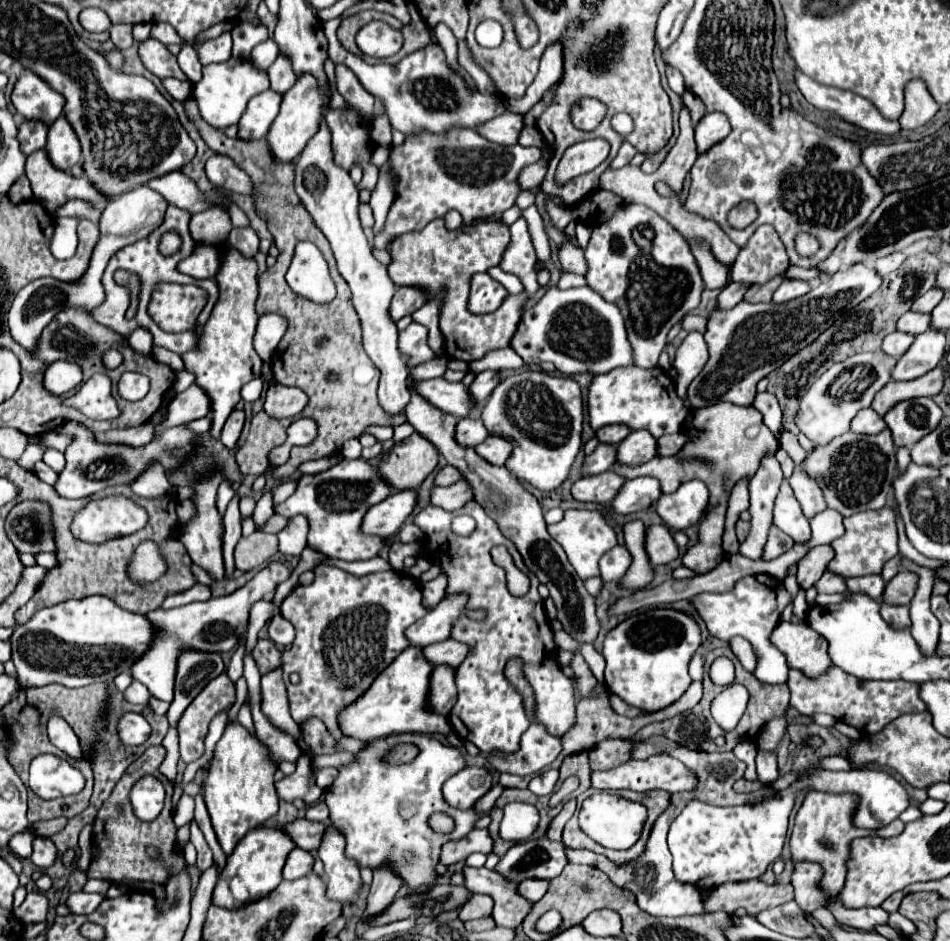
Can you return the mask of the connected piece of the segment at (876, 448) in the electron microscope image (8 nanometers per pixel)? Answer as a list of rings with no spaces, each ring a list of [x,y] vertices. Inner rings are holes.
[[[884,429],[880,435],[856,435],[848,431],[826,445],[816,445],[800,469],[822,485],[822,493],[830,509],[850,517],[854,513],[882,509],[886,505],[892,489],[892,477],[896,473],[894,453],[896,447],[892,443],[890,429]]]

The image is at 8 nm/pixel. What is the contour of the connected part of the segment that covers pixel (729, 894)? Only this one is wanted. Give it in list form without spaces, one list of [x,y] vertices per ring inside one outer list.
[[[732,881],[720,885],[720,911],[732,911],[732,907],[744,907],[752,917],[764,909],[778,907],[794,897],[792,885],[754,881]]]

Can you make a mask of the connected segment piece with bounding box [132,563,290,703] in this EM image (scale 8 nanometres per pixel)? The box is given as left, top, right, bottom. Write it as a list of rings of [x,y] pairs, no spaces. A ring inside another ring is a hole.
[[[270,563],[262,571],[258,571],[244,587],[236,589],[230,595],[222,597],[210,597],[210,601],[192,603],[178,609],[154,609],[146,613],[146,617],[158,627],[158,635],[154,639],[154,645],[150,651],[134,663],[132,677],[140,683],[144,683],[152,697],[158,697],[160,701],[170,703],[172,691],[174,691],[174,665],[176,655],[186,649],[200,649],[200,651],[230,651],[238,647],[240,641],[246,641],[246,629],[248,629],[248,615],[254,603],[258,601],[270,601],[276,593],[278,583],[286,581],[290,575],[290,569],[284,563]]]

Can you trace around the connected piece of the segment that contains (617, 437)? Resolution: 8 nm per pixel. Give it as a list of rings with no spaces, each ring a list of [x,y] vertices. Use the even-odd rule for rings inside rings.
[[[606,425],[602,429],[596,431],[598,441],[602,443],[620,443],[622,439],[626,439],[630,435],[630,429],[626,429],[626,425]]]

